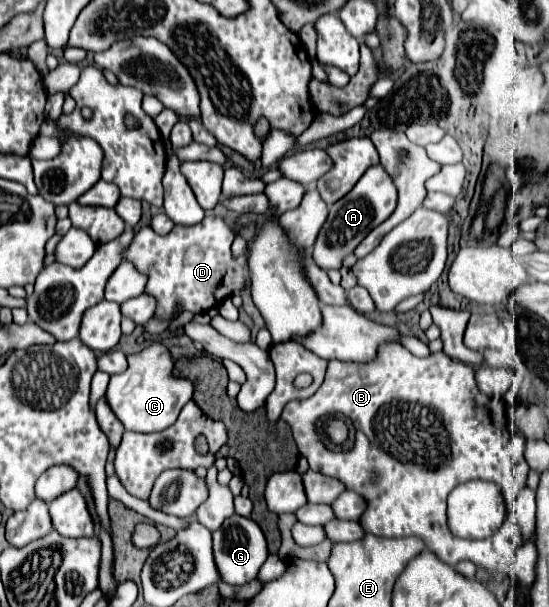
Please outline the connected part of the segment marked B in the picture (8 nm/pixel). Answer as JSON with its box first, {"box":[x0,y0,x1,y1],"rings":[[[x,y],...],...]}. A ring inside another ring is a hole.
{"box":[282,345,529,591],"rings":[[[382,345],[380,347],[380,353],[378,353],[378,359],[374,359],[374,363],[368,363],[368,365],[354,365],[354,363],[342,363],[342,361],[328,361],[328,371],[326,371],[326,379],[324,383],[320,385],[320,389],[310,397],[310,399],[304,399],[304,401],[290,401],[284,411],[282,411],[282,419],[292,427],[292,433],[294,433],[294,441],[296,441],[296,447],[300,451],[302,457],[306,457],[308,465],[312,471],[318,471],[318,473],[324,473],[324,475],[330,475],[334,479],[340,479],[346,489],[352,489],[356,493],[360,493],[366,501],[368,501],[368,509],[364,511],[360,523],[362,527],[366,527],[368,533],[374,533],[374,535],[382,535],[382,537],[410,537],[410,535],[418,535],[426,541],[426,547],[444,563],[448,563],[450,567],[454,567],[456,563],[460,561],[472,561],[474,565],[486,569],[494,583],[510,583],[510,591],[512,591],[512,563],[514,563],[514,555],[522,543],[522,535],[520,535],[520,525],[516,521],[516,513],[512,509],[520,489],[526,486],[526,481],[529,473],[529,466],[524,458],[524,450],[526,445],[526,437],[520,429],[516,429],[510,421],[508,421],[505,415],[505,405],[501,404],[503,397],[490,397],[484,395],[478,385],[476,385],[476,379],[474,379],[474,367],[468,365],[468,363],[462,363],[462,361],[454,361],[450,359],[448,355],[444,353],[432,353],[430,357],[416,357],[412,355],[406,347],[402,345]],[[332,415],[344,415],[348,417],[354,427],[356,427],[356,443],[354,447],[348,451],[348,453],[332,453],[328,451],[326,447],[314,447],[316,445],[316,423],[326,419],[326,417],[332,417]],[[472,479],[486,479],[486,481],[492,481],[499,486],[500,491],[504,493],[504,499],[506,499],[506,519],[502,523],[502,527],[492,535],[492,537],[486,537],[486,539],[480,539],[480,541],[472,541],[472,539],[456,539],[452,541],[448,529],[446,529],[446,497],[448,493],[466,483],[466,481],[472,481]]]}

